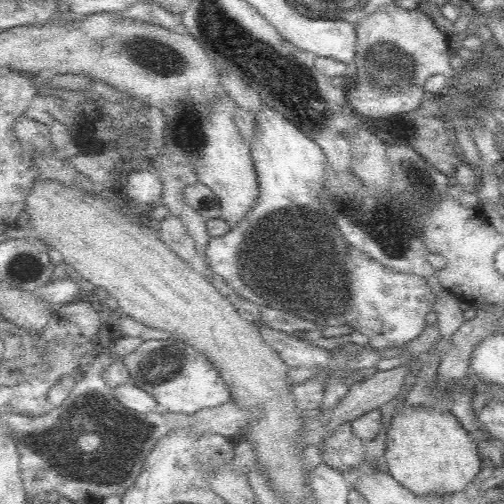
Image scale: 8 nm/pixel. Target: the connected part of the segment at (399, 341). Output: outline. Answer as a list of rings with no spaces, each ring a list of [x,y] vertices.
[[[352,250],[348,258],[348,274],[350,274],[350,304],[346,310],[348,324],[358,332],[370,338],[368,348],[386,350],[386,348],[402,348],[426,330],[428,322],[424,320],[430,310],[434,310],[436,296],[428,286],[428,280],[416,274],[398,274],[378,262],[370,262],[370,258]]]

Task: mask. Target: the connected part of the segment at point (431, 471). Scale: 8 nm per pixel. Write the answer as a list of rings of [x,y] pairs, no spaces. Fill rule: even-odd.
[[[410,406],[402,408],[396,412],[392,418],[392,426],[386,432],[386,464],[388,472],[404,486],[408,488],[414,496],[446,496],[446,494],[458,494],[466,490],[482,470],[482,456],[478,454],[478,446],[474,442],[474,436],[462,428],[462,424],[454,418],[452,412],[440,412],[436,408],[426,408],[426,406]]]

